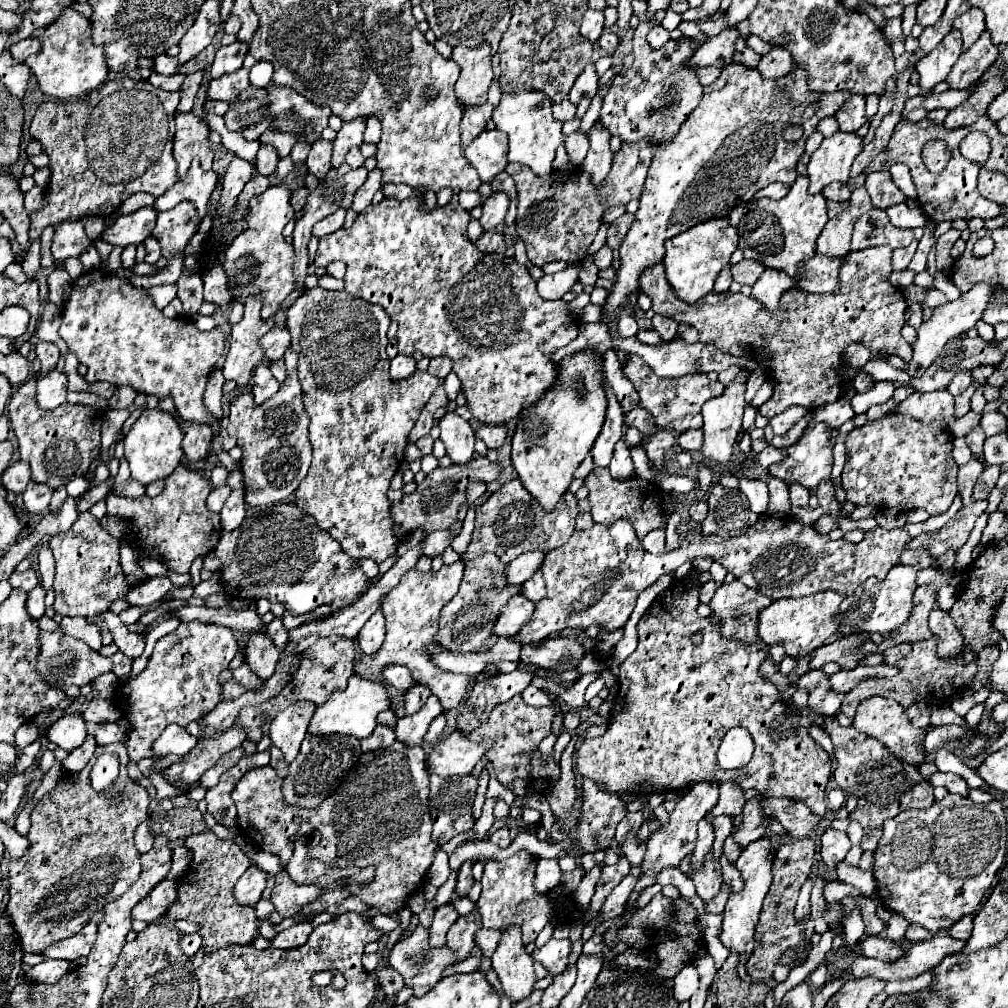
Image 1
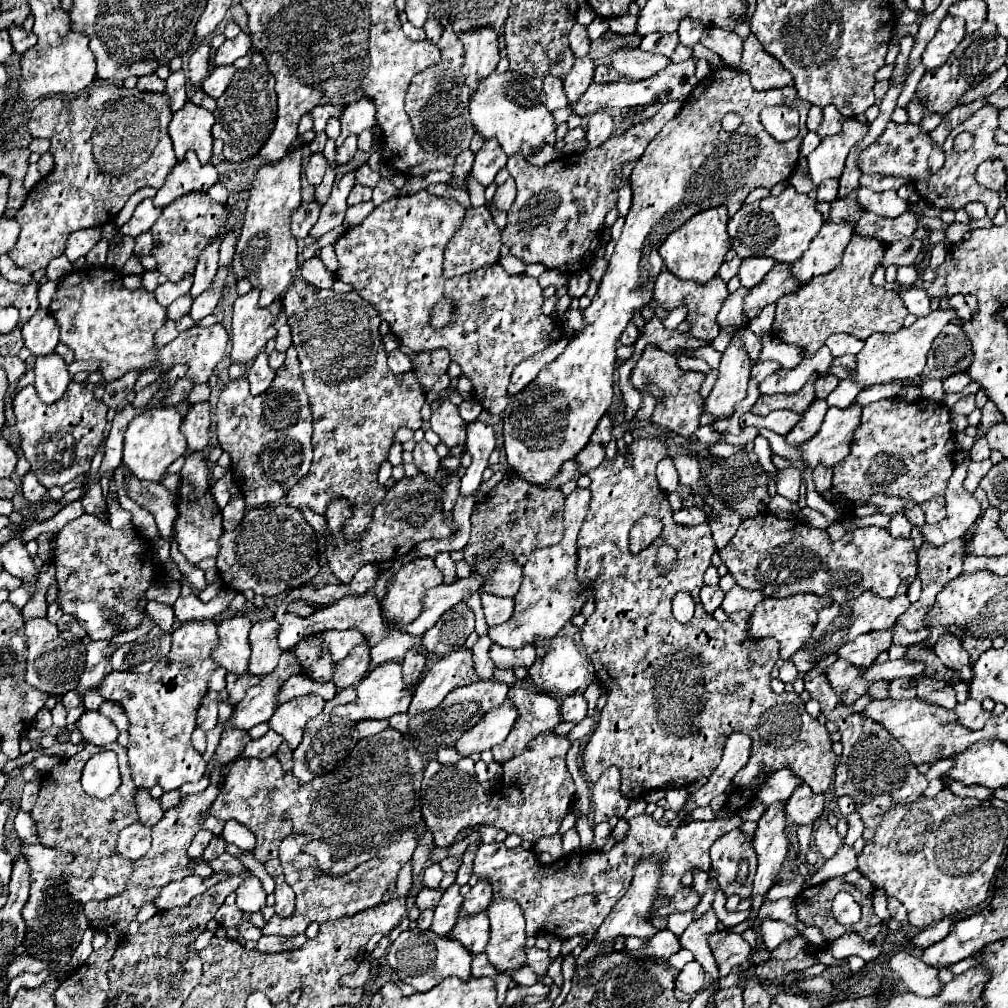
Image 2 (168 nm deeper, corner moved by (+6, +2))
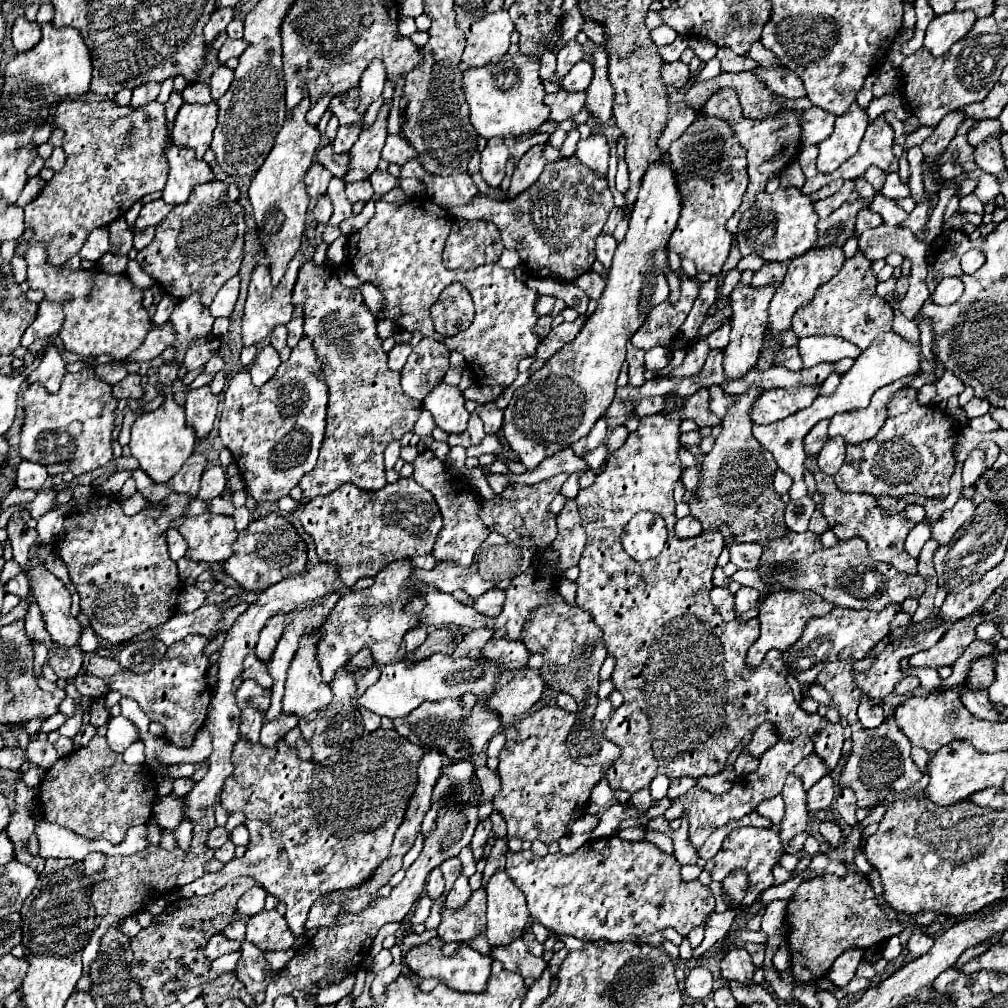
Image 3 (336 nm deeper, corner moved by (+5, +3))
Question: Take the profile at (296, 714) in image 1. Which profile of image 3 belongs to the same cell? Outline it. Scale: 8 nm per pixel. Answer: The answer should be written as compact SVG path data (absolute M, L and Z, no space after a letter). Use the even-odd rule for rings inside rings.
M310 630L308 634L304 634L304 638L300 640L300 648L298 648L298 652L296 652L296 658L292 660L292 664L290 664L290 668L288 668L286 692L284 692L284 698L282 698L282 712L284 712L284 714L294 714L294 716L298 716L300 720L314 716L316 712L324 710L324 708L332 702L332 690L330 690L328 684L322 682L318 662L314 660L316 640L318 640L316 630Z

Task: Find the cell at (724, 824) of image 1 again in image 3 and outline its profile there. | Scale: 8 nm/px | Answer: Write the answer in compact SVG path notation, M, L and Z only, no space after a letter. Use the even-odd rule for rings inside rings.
M710 912L710 914L708 914L708 918L706 918L700 926L696 926L696 928L692 928L692 930L690 930L688 938L690 938L692 948L696 948L696 946L702 942L702 938L704 938L704 930L706 930L706 924L708 924L708 920L710 920L710 916L712 916L712 914L714 914L714 912Z

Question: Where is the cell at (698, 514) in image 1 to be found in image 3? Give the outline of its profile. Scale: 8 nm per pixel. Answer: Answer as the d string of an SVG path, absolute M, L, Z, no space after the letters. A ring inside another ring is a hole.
M686 516L686 518L676 522L674 532L678 538L692 538L692 536L698 536L702 532L702 526L694 516Z

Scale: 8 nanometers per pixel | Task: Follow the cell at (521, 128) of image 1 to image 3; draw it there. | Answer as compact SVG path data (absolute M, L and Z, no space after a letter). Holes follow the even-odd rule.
M516 52L514 56L506 54L498 62L482 68L468 68L464 72L464 92L466 92L466 102L470 106L470 122L474 130L484 138L504 138L504 136L522 136L526 132L532 132L534 128L540 128L548 120L548 108L544 106L544 86L538 76L538 62L526 58L524 54Z

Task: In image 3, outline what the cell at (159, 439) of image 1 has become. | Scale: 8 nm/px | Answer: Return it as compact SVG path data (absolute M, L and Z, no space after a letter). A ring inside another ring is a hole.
M170 394L160 408L142 414L132 424L132 438L130 438L132 456L140 462L140 470L144 470L156 484L168 482L182 468L182 464L194 452L194 442L196 442L196 436L194 436L194 430L186 426L184 408L176 404Z

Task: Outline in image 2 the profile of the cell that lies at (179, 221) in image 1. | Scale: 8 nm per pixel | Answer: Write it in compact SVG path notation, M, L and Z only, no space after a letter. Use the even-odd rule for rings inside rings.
M187 193L179 199L175 199L171 205L167 205L157 219L157 223L151 227L153 233L153 257L157 259L159 273L163 273L169 281L177 283L187 275L193 275L195 265L199 261L199 253L207 247L207 243L213 243L219 235L223 235L223 225L227 219L227 209L223 203L215 203L209 199L207 193Z

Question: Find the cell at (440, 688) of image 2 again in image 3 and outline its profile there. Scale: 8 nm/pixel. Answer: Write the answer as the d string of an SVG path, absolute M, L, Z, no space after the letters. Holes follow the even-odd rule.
M478 628L478 630L472 630L464 636L464 640L460 642L460 646L456 646L452 658L466 658L470 650L476 650L476 648L482 648L490 638L492 638L492 630L486 630L486 628Z

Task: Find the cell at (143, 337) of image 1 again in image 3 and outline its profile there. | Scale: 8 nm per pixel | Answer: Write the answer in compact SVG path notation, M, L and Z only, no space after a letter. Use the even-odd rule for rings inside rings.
M32 244L26 254L28 286L40 288L44 300L64 308L64 326L60 338L64 348L78 356L108 354L114 360L126 360L146 338L150 330L150 314L142 306L142 290L136 288L126 274L106 274L102 270L60 270L46 264L44 246Z

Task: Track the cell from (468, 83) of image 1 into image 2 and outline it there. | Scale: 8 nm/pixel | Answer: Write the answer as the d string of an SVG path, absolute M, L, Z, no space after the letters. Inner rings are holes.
M479 27L461 33L461 41L465 45L465 63L461 67L461 73L465 75L469 89L475 89L479 79L495 71L501 59L497 39L499 35L493 27Z

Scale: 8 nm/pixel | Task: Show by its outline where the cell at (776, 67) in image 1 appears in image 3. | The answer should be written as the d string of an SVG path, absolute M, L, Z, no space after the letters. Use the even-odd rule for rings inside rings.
M756 66L752 70L754 76L758 76L764 86L768 90L772 90L774 94L780 94L784 98L802 98L806 96L804 86L800 82L800 76L792 74L792 70L784 68L784 66L774 66L774 68L764 68L764 66Z

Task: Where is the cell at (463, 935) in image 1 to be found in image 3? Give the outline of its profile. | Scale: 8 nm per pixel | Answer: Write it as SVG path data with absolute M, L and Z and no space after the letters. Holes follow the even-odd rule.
M496 840L496 844L490 850L490 856L486 858L486 868L482 872L482 888L486 888L488 878L492 878L492 874L496 874L496 870L504 868L504 862L506 862L504 852L506 850L508 850L508 842L506 840Z

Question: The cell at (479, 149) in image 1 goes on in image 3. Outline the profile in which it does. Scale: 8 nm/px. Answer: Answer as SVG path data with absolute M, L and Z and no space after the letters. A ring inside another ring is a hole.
M502 138L488 140L486 148L482 150L482 178L488 182L488 186L498 188L504 178L504 168L508 162L508 144Z

